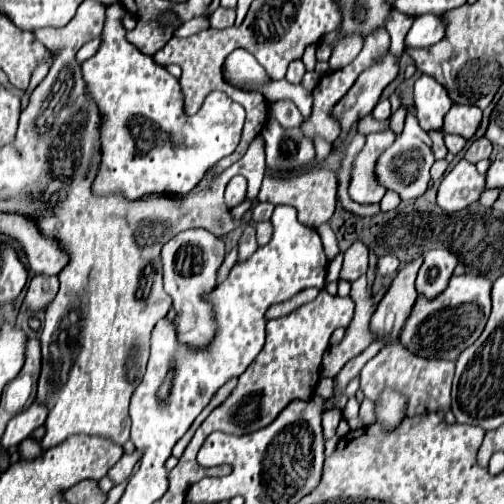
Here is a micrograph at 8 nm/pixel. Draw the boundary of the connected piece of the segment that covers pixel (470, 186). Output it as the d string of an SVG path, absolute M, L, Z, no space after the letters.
M461 159L441 181L437 203L441 209L453 213L469 207L485 191L485 177L477 173L475 165Z

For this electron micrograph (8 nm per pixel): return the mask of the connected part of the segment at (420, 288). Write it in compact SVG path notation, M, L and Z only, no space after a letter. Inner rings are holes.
M433 249L423 257L425 263L417 275L417 295L435 299L437 293L443 293L443 289L447 289L447 281L453 275L457 257L447 249Z

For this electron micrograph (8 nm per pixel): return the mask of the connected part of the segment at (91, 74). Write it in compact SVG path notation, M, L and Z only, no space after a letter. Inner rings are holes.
M121 3L107 7L101 49L81 63L83 79L103 117L103 161L93 191L99 195L123 193L129 199L147 193L187 195L219 159L237 149L245 109L225 93L213 91L203 107L193 117L187 117L183 113L179 81L149 55L143 55L137 47L127 43L127 31L121 25L123 15L125 9Z

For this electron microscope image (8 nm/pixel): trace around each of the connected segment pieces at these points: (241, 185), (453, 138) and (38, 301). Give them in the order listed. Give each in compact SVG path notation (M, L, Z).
M233 177L225 189L225 203L229 209L245 201L245 179L243 177Z
M445 135L445 145L447 145L449 153L457 155L467 145L467 141L463 137L459 137L459 135Z
M35 275L29 283L23 309L27 311L39 311L45 309L45 305L57 295L59 279L55 275Z

